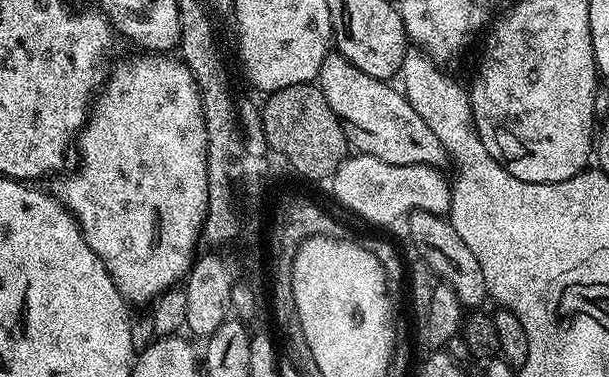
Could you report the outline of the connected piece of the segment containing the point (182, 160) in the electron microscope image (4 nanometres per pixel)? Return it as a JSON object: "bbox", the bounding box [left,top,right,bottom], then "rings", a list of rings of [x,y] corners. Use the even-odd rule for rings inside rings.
{"bbox":[55,53,209,305],"rings":[[[149,53],[146,56],[146,59],[133,59],[130,63],[123,64],[121,68],[115,68],[114,71],[112,68],[111,74],[104,84],[103,92],[96,96],[95,102],[92,104],[91,116],[85,126],[81,128],[79,136],[81,168],[74,175],[66,174],[61,177],[66,177],[66,179],[58,178],[56,180],[56,182],[58,181],[57,188],[55,188],[57,198],[77,216],[77,222],[87,232],[87,238],[96,249],[98,257],[104,261],[115,285],[121,288],[121,296],[133,305],[136,303],[152,304],[158,296],[164,294],[168,289],[178,286],[186,278],[190,267],[195,262],[193,250],[197,247],[201,226],[203,228],[206,226],[209,209],[208,137],[197,83],[180,58],[169,59],[173,57],[165,53]]]}

